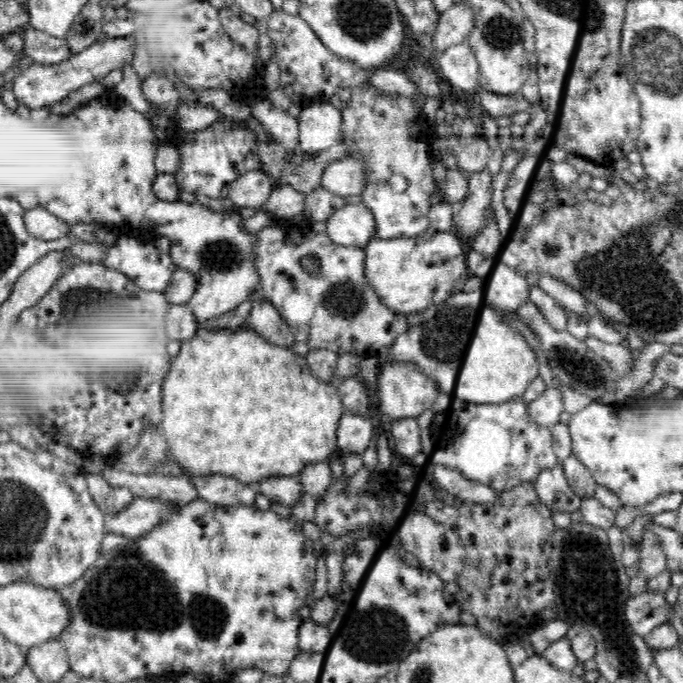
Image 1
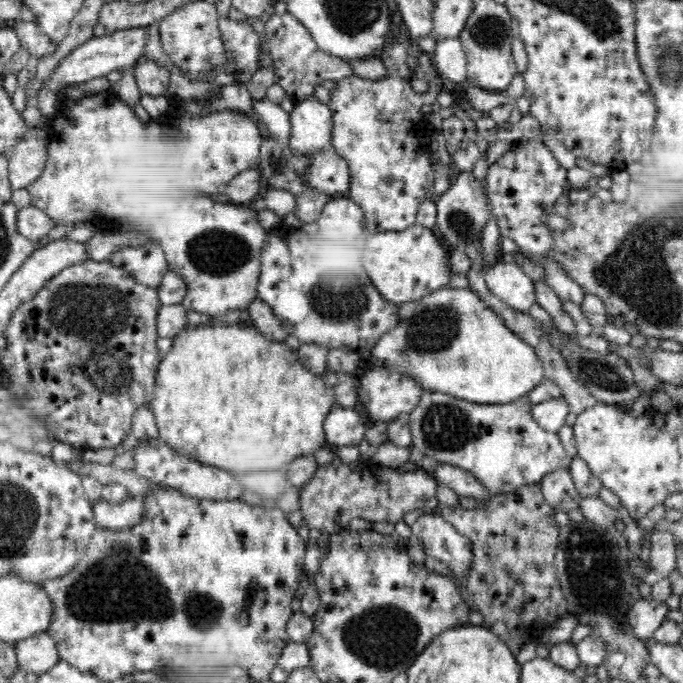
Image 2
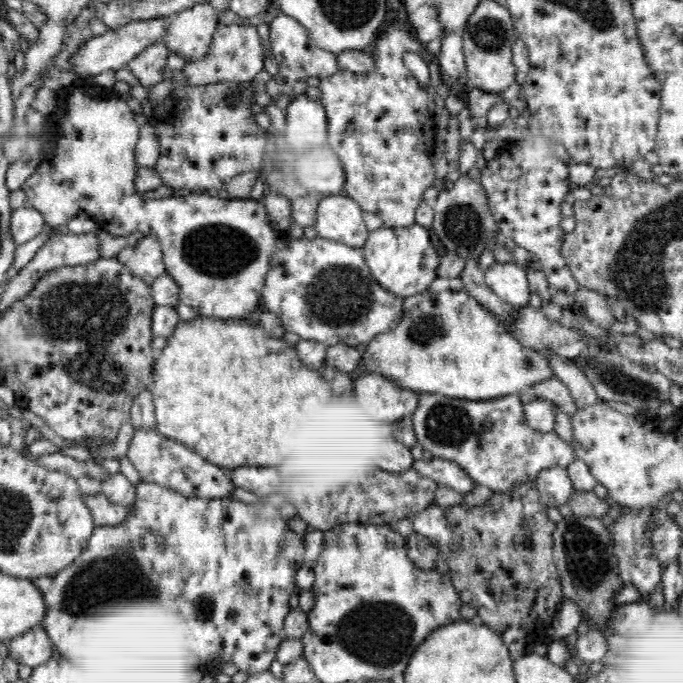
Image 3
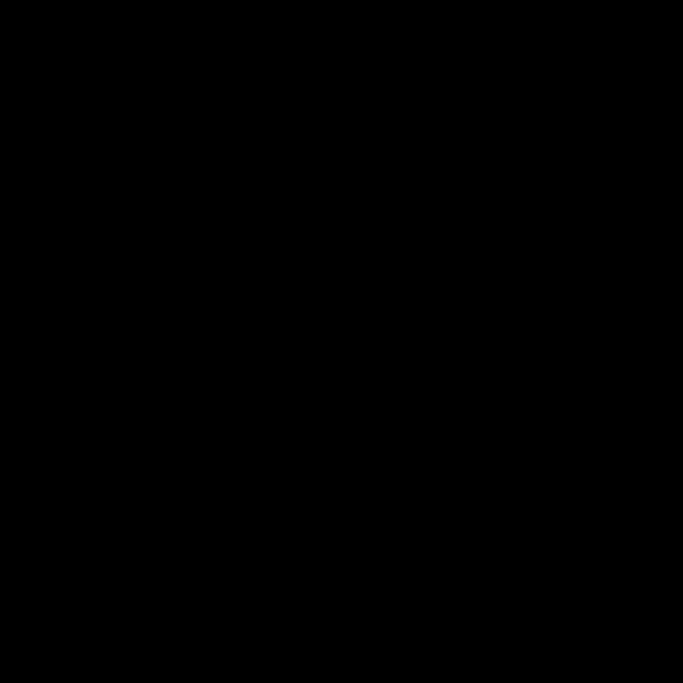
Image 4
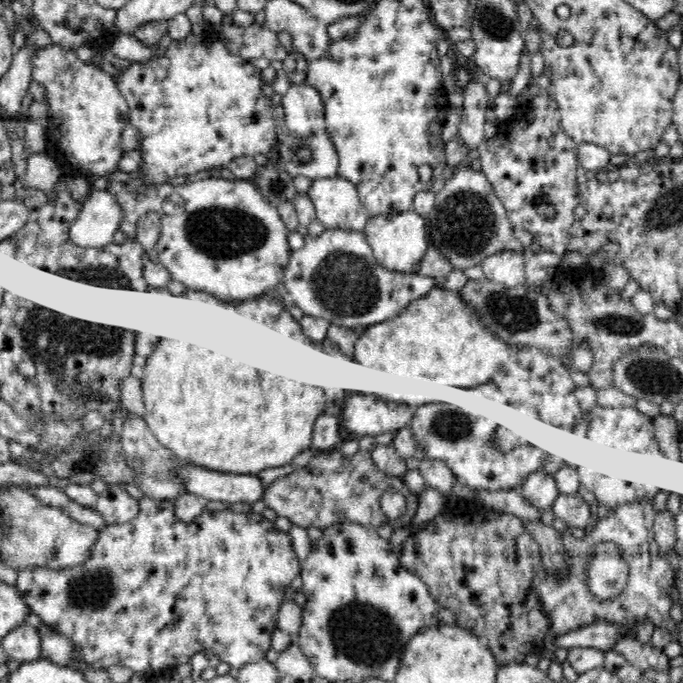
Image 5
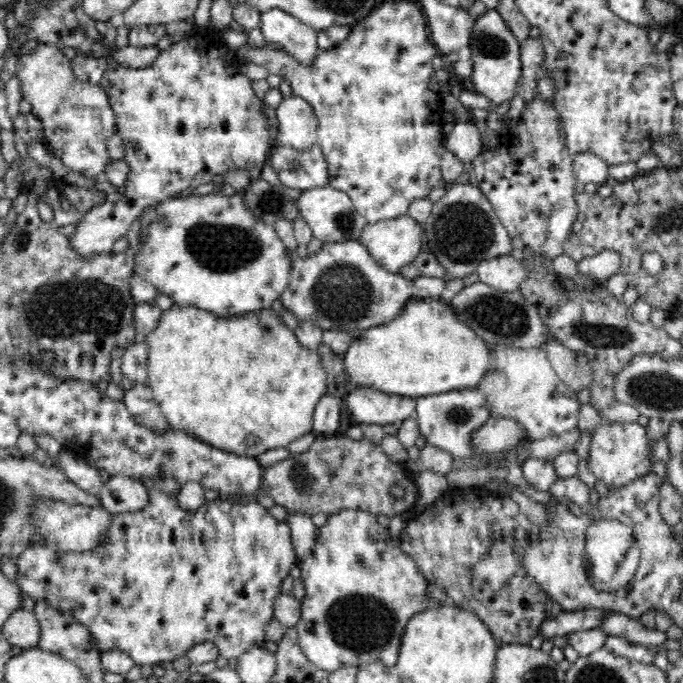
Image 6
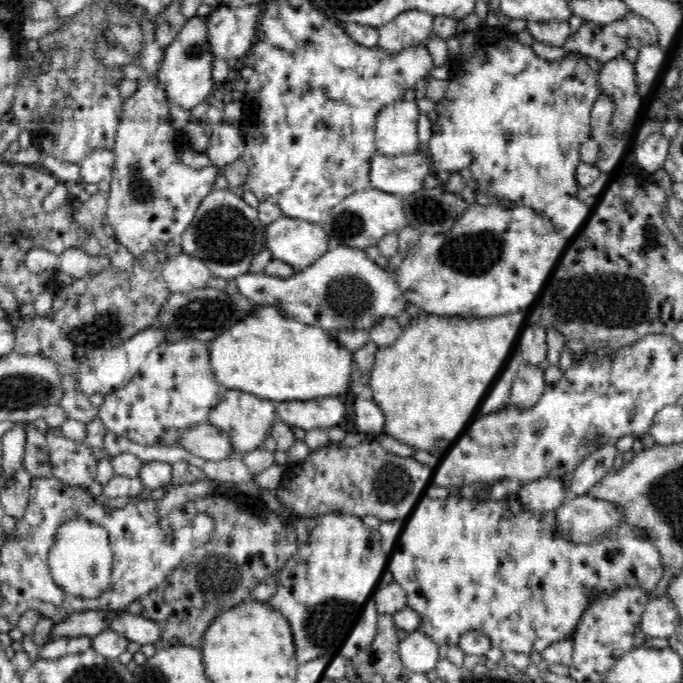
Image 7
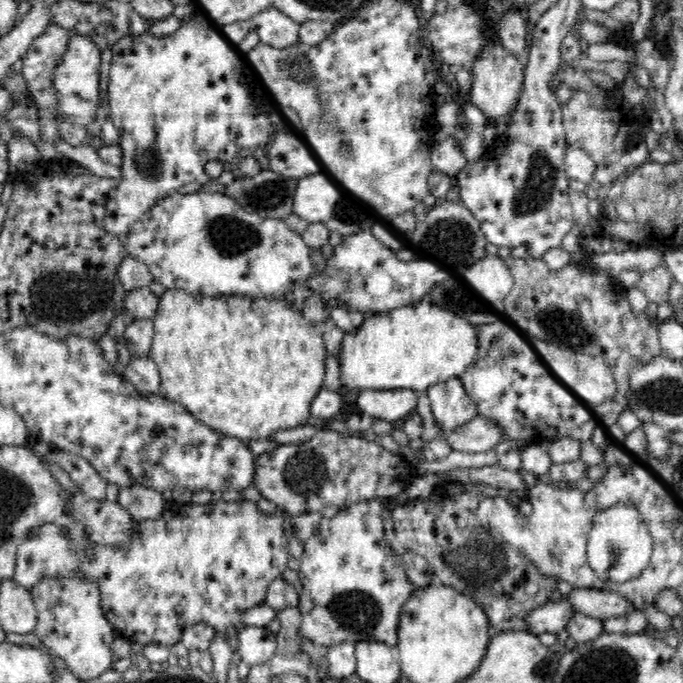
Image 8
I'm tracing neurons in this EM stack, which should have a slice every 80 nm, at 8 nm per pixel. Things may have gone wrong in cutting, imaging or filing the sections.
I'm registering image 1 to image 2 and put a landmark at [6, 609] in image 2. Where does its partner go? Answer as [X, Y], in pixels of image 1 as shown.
[12, 611]

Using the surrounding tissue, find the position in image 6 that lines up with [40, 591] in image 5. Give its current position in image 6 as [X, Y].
[43, 581]

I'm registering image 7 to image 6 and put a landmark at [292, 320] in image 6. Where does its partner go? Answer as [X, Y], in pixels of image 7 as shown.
[401, 326]

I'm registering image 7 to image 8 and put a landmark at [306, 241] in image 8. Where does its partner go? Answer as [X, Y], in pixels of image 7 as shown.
[397, 256]

